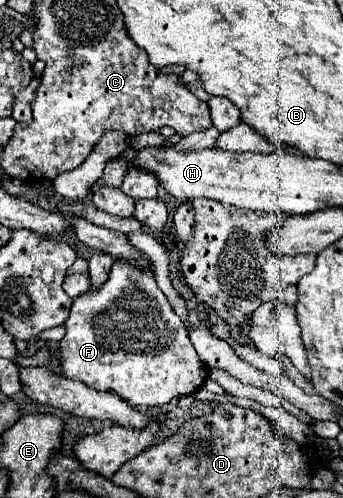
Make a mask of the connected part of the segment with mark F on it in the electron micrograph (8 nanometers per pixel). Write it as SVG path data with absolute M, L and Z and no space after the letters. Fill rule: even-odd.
M116 259L110 277L100 287L92 287L74 299L68 319L64 321L66 335L62 347L62 375L82 381L98 391L110 391L124 401L142 407L162 407L168 401L198 391L208 379L208 371L198 361L196 349L188 337L188 329L172 311L168 299L154 281L154 271L138 267L126 259Z

